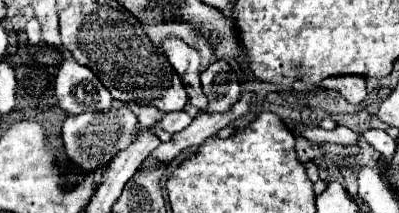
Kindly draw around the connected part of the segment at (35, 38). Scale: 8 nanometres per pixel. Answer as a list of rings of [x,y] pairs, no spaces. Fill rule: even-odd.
[[[32,17],[32,19],[28,19],[28,23],[26,23],[26,35],[28,35],[29,43],[40,43],[42,39],[42,31],[40,31],[40,23],[38,23],[38,19],[36,17]]]

